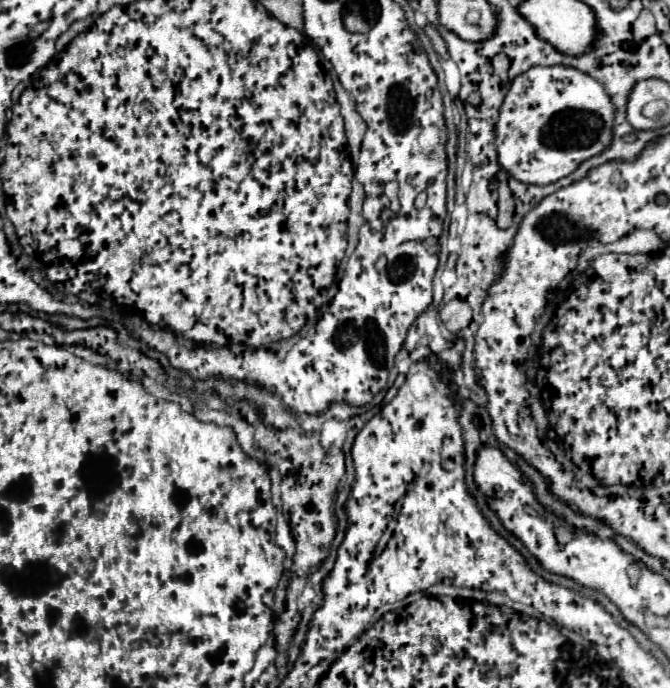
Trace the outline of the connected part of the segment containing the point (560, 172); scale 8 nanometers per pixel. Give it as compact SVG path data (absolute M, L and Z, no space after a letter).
M566 65L532 67L518 75L504 97L496 123L498 163L518 181L528 185L548 185L574 173L586 159L600 155L610 147L614 131L614 103L602 83L594 77Z

